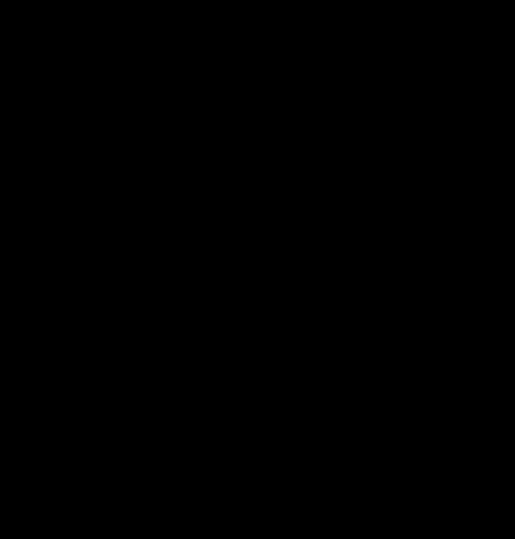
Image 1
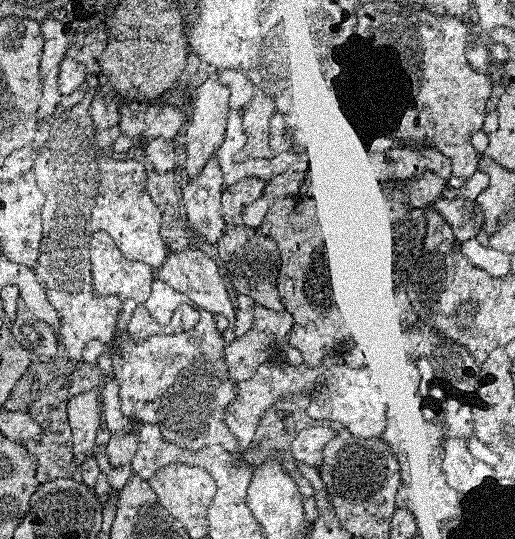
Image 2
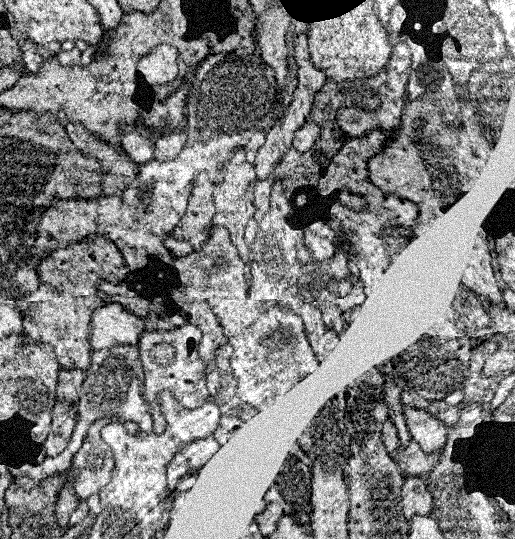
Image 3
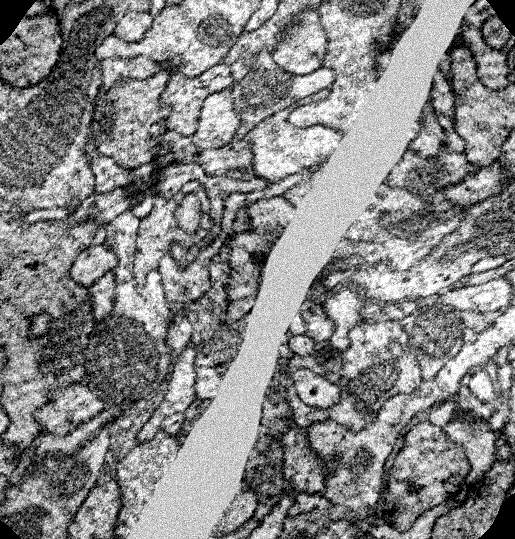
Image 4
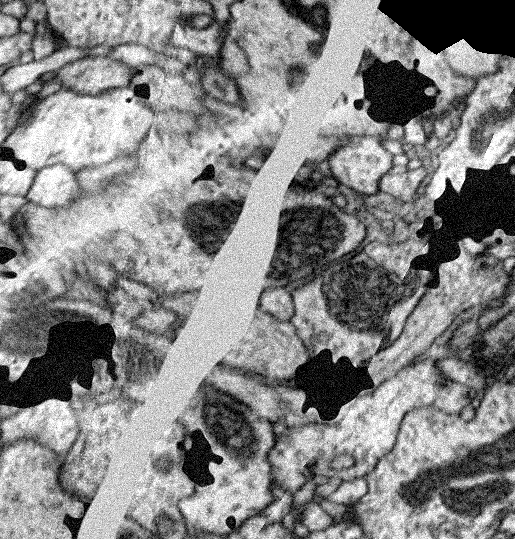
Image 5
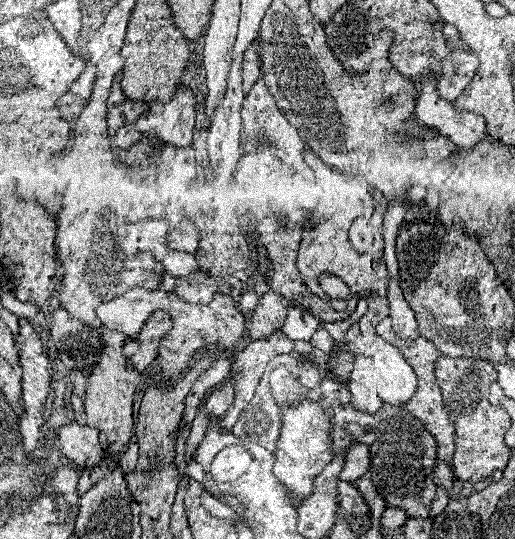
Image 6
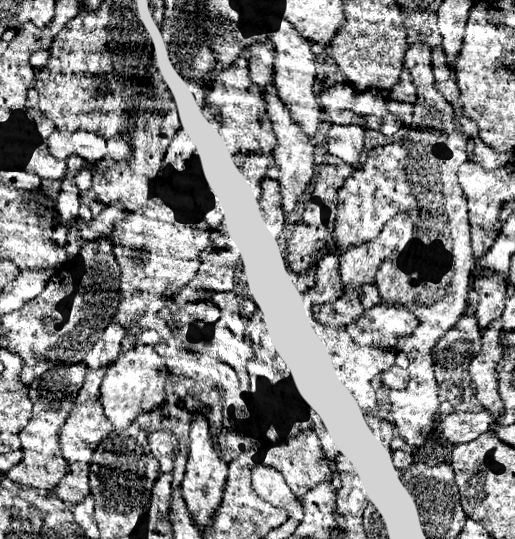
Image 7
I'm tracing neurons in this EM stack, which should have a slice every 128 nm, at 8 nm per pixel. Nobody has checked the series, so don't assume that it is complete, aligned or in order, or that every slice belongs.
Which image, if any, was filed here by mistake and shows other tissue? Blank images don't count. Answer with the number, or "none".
5

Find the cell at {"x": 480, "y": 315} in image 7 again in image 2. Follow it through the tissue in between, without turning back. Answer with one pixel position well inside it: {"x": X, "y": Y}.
{"x": 9, "y": 296}

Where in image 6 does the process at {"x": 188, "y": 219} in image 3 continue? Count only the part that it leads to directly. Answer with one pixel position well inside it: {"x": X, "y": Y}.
{"x": 326, "y": 248}

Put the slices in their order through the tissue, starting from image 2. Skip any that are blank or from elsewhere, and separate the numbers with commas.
2, 7, 6, 4, 3

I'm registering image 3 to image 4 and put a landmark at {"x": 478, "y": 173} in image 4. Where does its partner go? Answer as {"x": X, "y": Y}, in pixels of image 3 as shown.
{"x": 311, "y": 500}

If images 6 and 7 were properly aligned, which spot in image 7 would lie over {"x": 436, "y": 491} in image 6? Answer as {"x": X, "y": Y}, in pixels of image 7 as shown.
{"x": 86, "y": 504}

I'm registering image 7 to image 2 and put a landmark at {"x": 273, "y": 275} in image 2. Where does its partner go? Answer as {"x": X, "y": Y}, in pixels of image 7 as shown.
{"x": 192, "y": 271}

